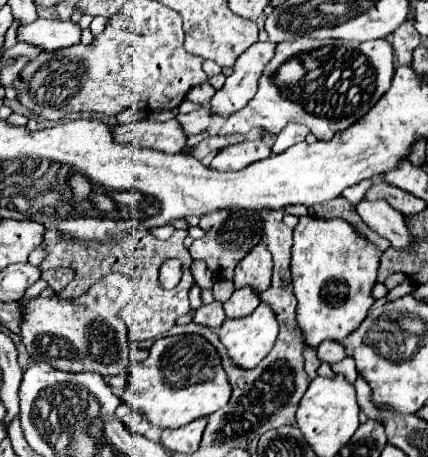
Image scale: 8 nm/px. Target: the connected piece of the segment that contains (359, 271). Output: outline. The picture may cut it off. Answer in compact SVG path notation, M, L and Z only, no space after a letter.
M301 216L299 224L295 226L295 244L293 244L293 258L291 258L291 274L293 286L297 296L297 324L301 336L307 346L317 348L323 340L341 342L353 330L359 328L363 318L367 316L371 304L375 302L371 296L371 288L377 280L377 268L381 260L381 250L375 248L371 242L355 234L355 228L341 218L315 218L315 216Z

